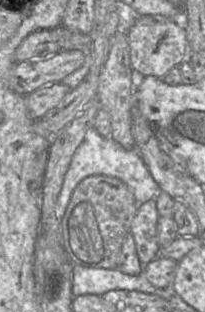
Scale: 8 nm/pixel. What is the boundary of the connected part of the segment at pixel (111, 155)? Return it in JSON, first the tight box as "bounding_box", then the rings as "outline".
{"bounding_box":[56,128,161,220],"outline":[[[94,128],[89,129],[82,143],[75,151],[63,185],[56,202],[56,217],[62,220],[70,198],[76,186],[86,177],[92,175],[106,175],[120,179],[131,190],[138,206],[154,199],[161,191],[146,167],[141,155],[136,149],[127,150],[110,137],[101,136]]]}

